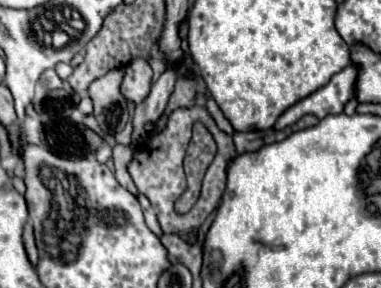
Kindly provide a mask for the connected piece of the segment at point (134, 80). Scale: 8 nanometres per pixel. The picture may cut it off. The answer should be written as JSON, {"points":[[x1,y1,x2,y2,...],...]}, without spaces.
{"points":[[136,58,124,68,124,80,122,80,122,94,126,100,138,104,142,102,152,86,152,68,150,62,144,58]]}

